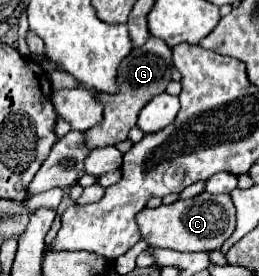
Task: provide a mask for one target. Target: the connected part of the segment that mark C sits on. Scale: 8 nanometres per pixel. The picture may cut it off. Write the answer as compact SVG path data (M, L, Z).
M200 193L192 199L186 201L176 201L172 205L160 205L156 209L144 209L138 215L138 223L140 223L140 233L142 239L148 241L150 247L160 247L160 249L174 249L174 251L214 251L220 249L224 245L224 241L234 233L236 227L236 209L232 203L230 195L208 195L208 193Z

